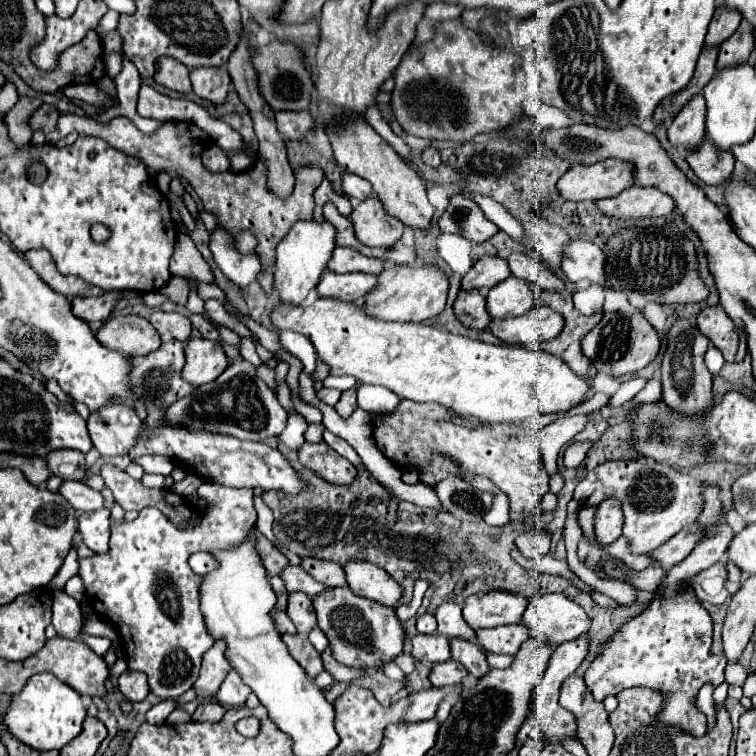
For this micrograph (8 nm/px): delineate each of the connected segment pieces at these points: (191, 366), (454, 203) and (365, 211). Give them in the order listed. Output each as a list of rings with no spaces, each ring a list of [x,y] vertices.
[[[189,339],[185,347],[183,379],[193,387],[215,381],[229,365],[223,347],[209,339]]]
[[[465,195],[451,197],[449,207],[439,217],[439,229],[445,233],[465,235],[471,243],[483,243],[499,231],[499,227],[485,217],[479,205]]]
[[[369,197],[361,201],[353,213],[351,223],[355,227],[357,239],[367,247],[393,247],[403,233],[403,225],[385,213],[379,199]]]

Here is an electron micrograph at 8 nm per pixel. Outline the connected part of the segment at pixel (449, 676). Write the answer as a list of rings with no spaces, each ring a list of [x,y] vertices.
[[[445,661],[437,663],[429,675],[429,681],[433,687],[449,687],[449,685],[461,685],[461,681],[467,677],[467,669],[457,661]]]

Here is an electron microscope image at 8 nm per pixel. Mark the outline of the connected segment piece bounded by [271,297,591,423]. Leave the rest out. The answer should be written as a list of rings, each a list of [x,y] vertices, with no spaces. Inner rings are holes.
[[[315,299],[309,307],[295,307],[281,303],[271,313],[271,321],[279,329],[303,333],[315,347],[319,359],[331,367],[331,375],[351,375],[359,383],[381,385],[391,389],[401,399],[417,403],[439,403],[457,415],[473,417],[481,423],[513,423],[539,415],[559,415],[581,405],[589,393],[589,379],[579,377],[563,359],[547,351],[529,351],[523,347],[505,347],[473,341],[453,335],[445,329],[423,323],[389,323],[373,319],[359,305],[343,303],[337,299]]]

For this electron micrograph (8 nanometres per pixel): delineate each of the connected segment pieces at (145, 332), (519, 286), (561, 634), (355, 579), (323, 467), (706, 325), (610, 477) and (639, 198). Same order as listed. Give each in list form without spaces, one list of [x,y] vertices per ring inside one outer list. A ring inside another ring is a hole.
[[[139,315],[107,319],[97,331],[97,339],[107,349],[117,349],[129,357],[149,355],[161,347],[161,337],[155,327]]]
[[[509,277],[489,289],[487,311],[493,319],[509,319],[525,315],[535,305],[535,295],[529,285],[517,277]]]
[[[563,593],[531,597],[521,623],[527,625],[531,637],[541,637],[555,645],[573,641],[591,627],[585,609]]]
[[[347,563],[345,567],[349,589],[371,601],[377,601],[385,607],[395,607],[401,601],[403,587],[395,583],[391,575],[387,575],[381,567],[373,563]]]
[[[325,441],[303,443],[299,447],[299,461],[313,469],[321,479],[337,485],[349,485],[357,477],[357,469],[345,457],[335,453]]]
[[[721,305],[705,307],[697,315],[697,329],[723,353],[725,361],[739,361],[745,353],[745,335],[727,317]]]
[[[647,457],[617,459],[617,461],[605,461],[597,465],[575,487],[573,499],[579,505],[595,505],[597,501],[603,499],[603,495],[615,495],[615,499],[621,501],[621,509],[625,515],[623,537],[627,537],[627,543],[633,555],[651,553],[655,547],[671,539],[671,535],[695,523],[701,511],[701,481]]]
[[[629,187],[621,195],[611,199],[601,199],[595,203],[603,215],[617,219],[643,219],[669,215],[675,207],[669,195],[663,195],[655,187]]]

